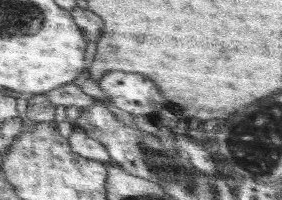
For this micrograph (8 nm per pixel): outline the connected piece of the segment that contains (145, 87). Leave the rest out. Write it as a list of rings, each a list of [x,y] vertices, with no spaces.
[[[112,71],[106,73],[97,84],[106,95],[107,104],[132,115],[158,117],[158,109],[171,108],[164,103],[166,99],[158,91],[156,83],[139,74]]]

